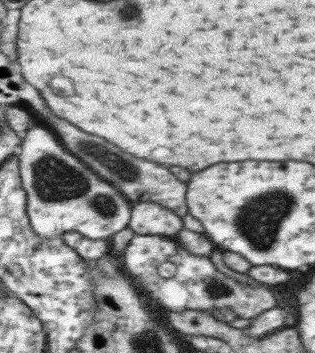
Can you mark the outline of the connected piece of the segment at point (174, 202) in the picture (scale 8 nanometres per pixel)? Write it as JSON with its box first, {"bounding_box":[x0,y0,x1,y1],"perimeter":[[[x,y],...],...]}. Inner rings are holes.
{"bounding_box":[51,122,191,216],"perimeter":[[[51,122],[57,126],[57,130],[63,132],[71,132],[71,134],[63,134],[59,136],[61,142],[65,144],[65,148],[72,152],[73,155],[81,157],[91,168],[95,169],[104,179],[112,182],[119,187],[136,206],[142,202],[155,201],[167,208],[173,209],[179,216],[189,216],[191,207],[188,205],[188,187],[189,184],[183,182],[169,168],[157,164],[157,162],[149,162],[145,160],[143,164],[139,164],[141,160],[123,152],[119,146],[107,142],[105,138],[93,136],[77,126],[71,126],[69,122]],[[71,128],[71,130],[67,130]]]}

